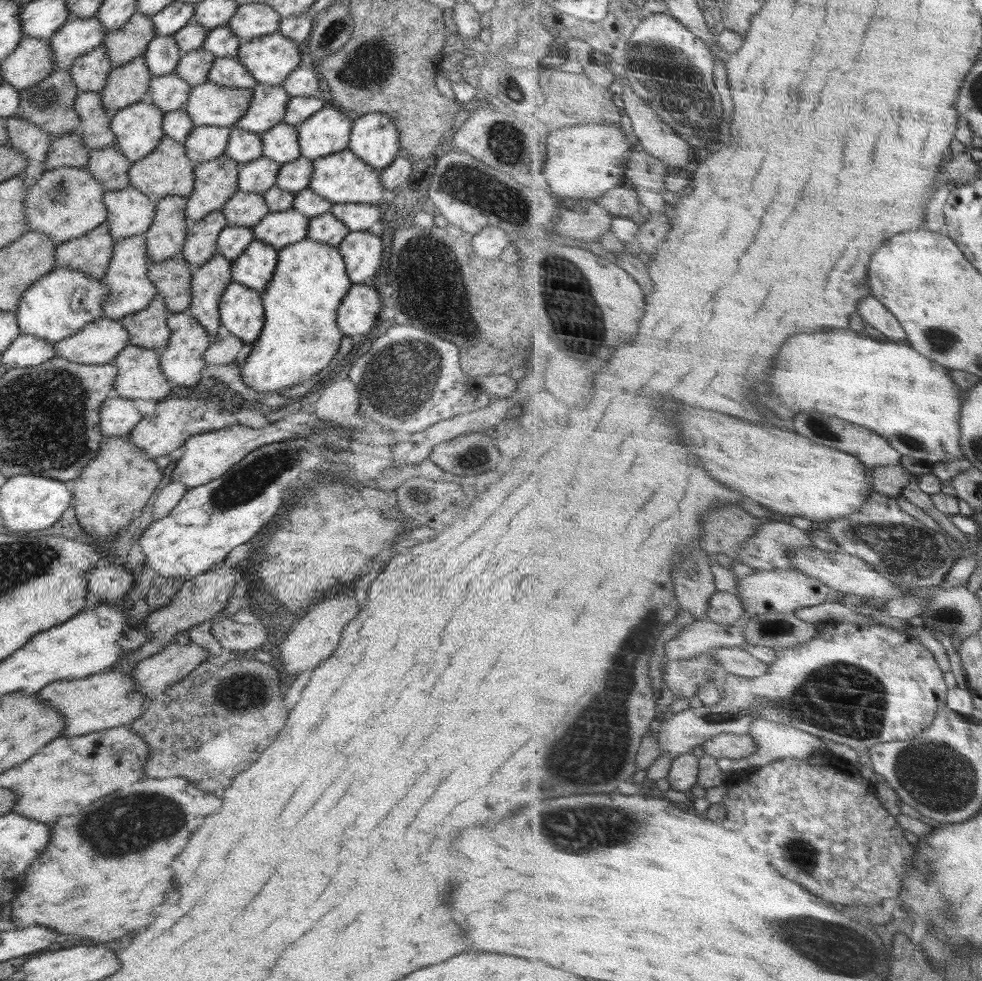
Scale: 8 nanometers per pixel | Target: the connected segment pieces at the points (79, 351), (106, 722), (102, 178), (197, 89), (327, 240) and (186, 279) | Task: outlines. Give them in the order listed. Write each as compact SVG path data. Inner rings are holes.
M100 317L54 345L56 357L76 364L108 364L129 343L119 320Z
M112 670L81 679L54 681L36 695L64 715L62 737L80 736L128 724L146 710L151 699L138 690L132 675Z
M114 144L108 148L88 150L88 162L85 169L106 190L114 190L129 186L128 171L131 166L132 162Z
M206 81L192 87L184 106L194 127L234 127L246 113L252 90Z
M330 212L309 219L306 237L326 246L337 247L348 234L348 228Z
M181 254L152 262L147 270L148 278L164 298L166 308L172 313L188 312L192 298L192 268Z

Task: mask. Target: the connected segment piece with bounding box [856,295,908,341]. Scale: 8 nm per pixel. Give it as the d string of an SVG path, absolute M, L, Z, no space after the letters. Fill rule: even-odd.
M874 295L866 298L864 308L856 314L860 314L870 325L886 333L889 340L907 341L908 331L906 331L902 322L898 320L894 312L888 310L886 305L882 304Z

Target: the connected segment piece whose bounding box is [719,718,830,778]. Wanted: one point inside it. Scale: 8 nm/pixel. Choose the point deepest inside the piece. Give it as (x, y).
(777, 741)

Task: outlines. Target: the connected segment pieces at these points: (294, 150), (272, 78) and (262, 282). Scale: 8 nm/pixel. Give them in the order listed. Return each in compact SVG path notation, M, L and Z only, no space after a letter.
M279 123L260 135L262 154L276 164L286 164L301 155L296 127Z
M276 32L241 42L235 58L257 83L281 86L301 62L303 49Z
M254 239L231 263L232 281L244 284L261 295L274 276L277 260L275 248Z

